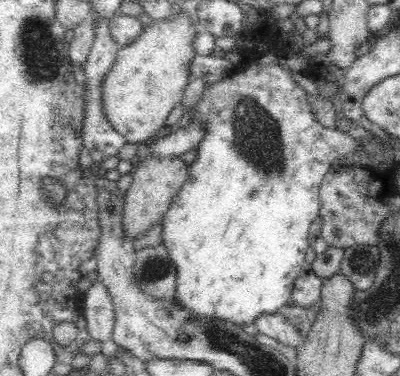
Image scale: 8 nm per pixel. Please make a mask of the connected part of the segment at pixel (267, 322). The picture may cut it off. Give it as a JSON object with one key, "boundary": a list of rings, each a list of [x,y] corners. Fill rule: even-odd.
{"boundary":[[[279,312],[262,314],[255,319],[259,333],[282,342],[285,346],[298,349],[306,337],[295,330],[295,327]]]}

